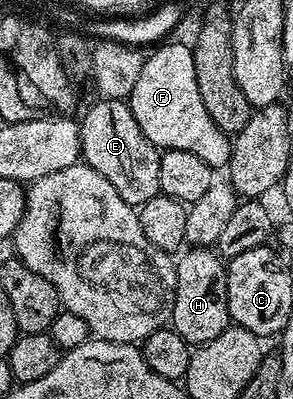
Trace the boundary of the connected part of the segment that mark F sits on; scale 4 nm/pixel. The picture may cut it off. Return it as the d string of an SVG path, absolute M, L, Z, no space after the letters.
M171 41L158 45L153 51L158 50L146 57L139 80L136 80L135 88L128 96L135 124L139 124L139 128L143 128L143 136L147 136L147 140L151 140L151 144L162 151L192 152L199 156L199 160L203 160L203 164L214 168L228 167L233 147L230 135L224 134L215 120L207 116L207 108L203 108L203 96L199 96L199 84L195 81L195 60L189 59L190 47L186 43Z

